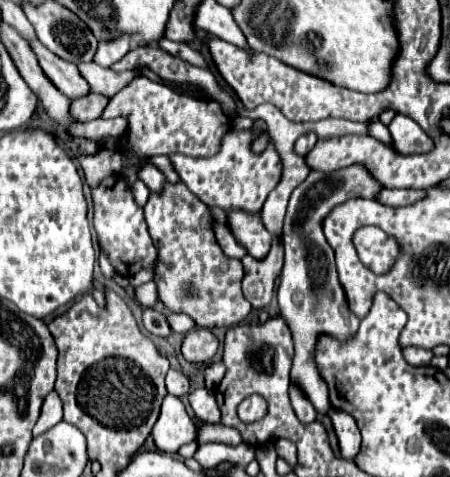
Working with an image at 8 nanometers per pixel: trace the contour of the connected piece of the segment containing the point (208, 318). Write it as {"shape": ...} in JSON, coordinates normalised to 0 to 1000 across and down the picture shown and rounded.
{"shape":[[[373,384],[364,405],[338,405],[329,426],[320,430],[320,459],[338,497],[338,509],[351,526],[347,568],[342,568],[342,593],[351,602],[351,627],[382,652],[382,656],[409,656],[418,660],[440,686],[476,690],[476,686],[516,686],[529,681],[556,652],[560,639],[538,618],[538,581],[542,560],[533,543],[511,543],[489,530],[489,514],[480,514],[480,497],[471,488],[471,451],[462,434],[413,396],[409,384],[382,388]]]}

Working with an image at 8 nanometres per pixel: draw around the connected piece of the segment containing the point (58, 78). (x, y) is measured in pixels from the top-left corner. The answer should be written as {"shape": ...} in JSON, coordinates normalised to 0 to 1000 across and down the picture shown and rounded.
{"shape":[[[71,82],[67,99],[80,111],[80,124],[84,124],[98,157],[116,170],[116,178],[133,195],[142,195],[151,208],[173,208],[196,195],[196,178],[191,178],[187,161],[178,161],[178,149],[169,145],[164,132],[138,128],[116,107],[107,107],[84,82]]]}

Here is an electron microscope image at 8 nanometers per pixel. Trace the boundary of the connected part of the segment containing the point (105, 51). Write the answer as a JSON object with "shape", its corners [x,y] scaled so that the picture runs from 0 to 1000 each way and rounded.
{"shape":[[[271,69],[271,73],[258,78],[258,82],[222,86],[209,128],[213,128],[218,136],[227,136],[227,140],[244,140],[253,128],[267,128],[284,107],[289,107],[289,73]]]}

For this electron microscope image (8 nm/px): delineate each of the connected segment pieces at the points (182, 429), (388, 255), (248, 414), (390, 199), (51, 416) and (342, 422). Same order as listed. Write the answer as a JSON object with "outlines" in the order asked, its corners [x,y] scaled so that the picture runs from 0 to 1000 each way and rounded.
{"outlines":[[[[364,832],[338,916],[360,950],[391,950],[404,933],[431,925],[431,883],[396,832]]],[[[804,476],[787,493],[787,514],[796,522],[800,547],[831,572],[862,572],[889,539],[889,509],[880,497],[853,488],[840,476]]],[[[551,832],[533,845],[533,878],[538,883],[573,883],[578,874],[587,874],[591,866],[591,849],[587,849],[587,836],[582,832]]],[[[849,396],[836,409],[836,421],[844,421],[849,430],[889,434],[889,430],[924,426],[933,413],[942,413],[942,400],[924,400],[924,396]]],[[[124,820],[107,824],[107,832],[98,836],[98,849],[93,849],[93,870],[76,895],[76,916],[102,908],[107,899],[116,899],[124,887],[138,883],[138,841],[129,832]]],[[[733,857],[729,870],[738,878],[738,895],[751,916],[756,954],[764,962],[787,962],[791,950],[800,945],[800,904],[791,899],[791,883],[782,883],[773,866],[756,866],[751,857]]]]}

